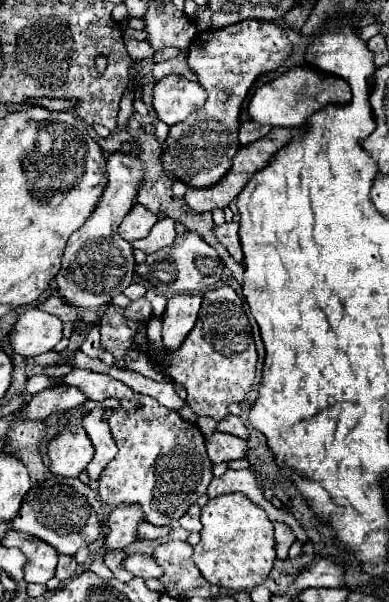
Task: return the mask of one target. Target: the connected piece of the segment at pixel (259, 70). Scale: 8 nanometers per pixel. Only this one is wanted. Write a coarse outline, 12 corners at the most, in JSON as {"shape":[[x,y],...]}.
{"shape":[[245,19],[201,31],[187,63],[209,97],[169,129],[163,171],[219,183],[249,89],[291,51]]}

